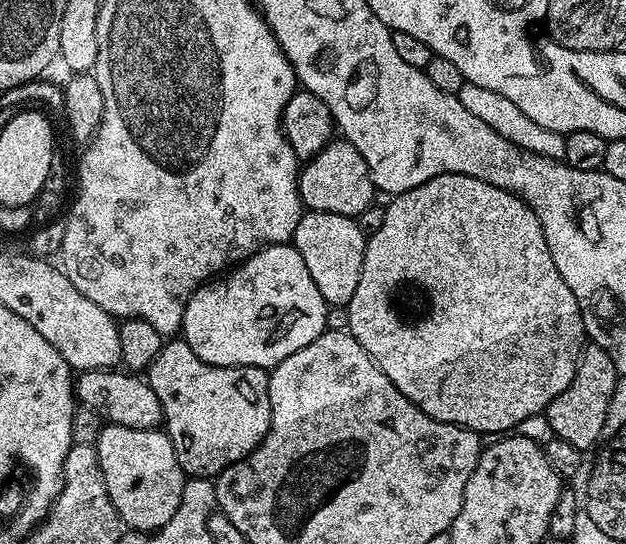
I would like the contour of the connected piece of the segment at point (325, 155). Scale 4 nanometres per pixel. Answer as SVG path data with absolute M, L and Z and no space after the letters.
M344 138L330 140L328 146L312 156L300 169L297 185L301 203L310 212L356 218L373 203L373 179L367 170L367 162L363 162L363 154L359 154L359 150L355 150L355 146L351 146L351 142Z

